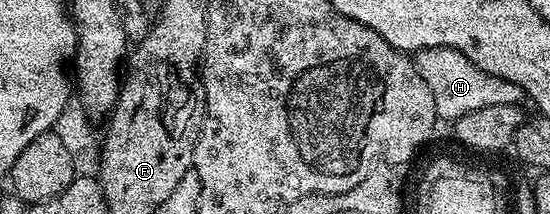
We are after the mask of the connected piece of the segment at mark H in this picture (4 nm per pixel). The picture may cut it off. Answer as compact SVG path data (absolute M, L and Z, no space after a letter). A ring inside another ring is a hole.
M434 47L422 49L415 54L416 70L426 79L430 91L434 95L434 107L437 118L455 119L470 111L478 111L482 107L498 107L499 105L520 105L526 94L522 87L510 83L502 77L482 71L466 55L457 49Z

